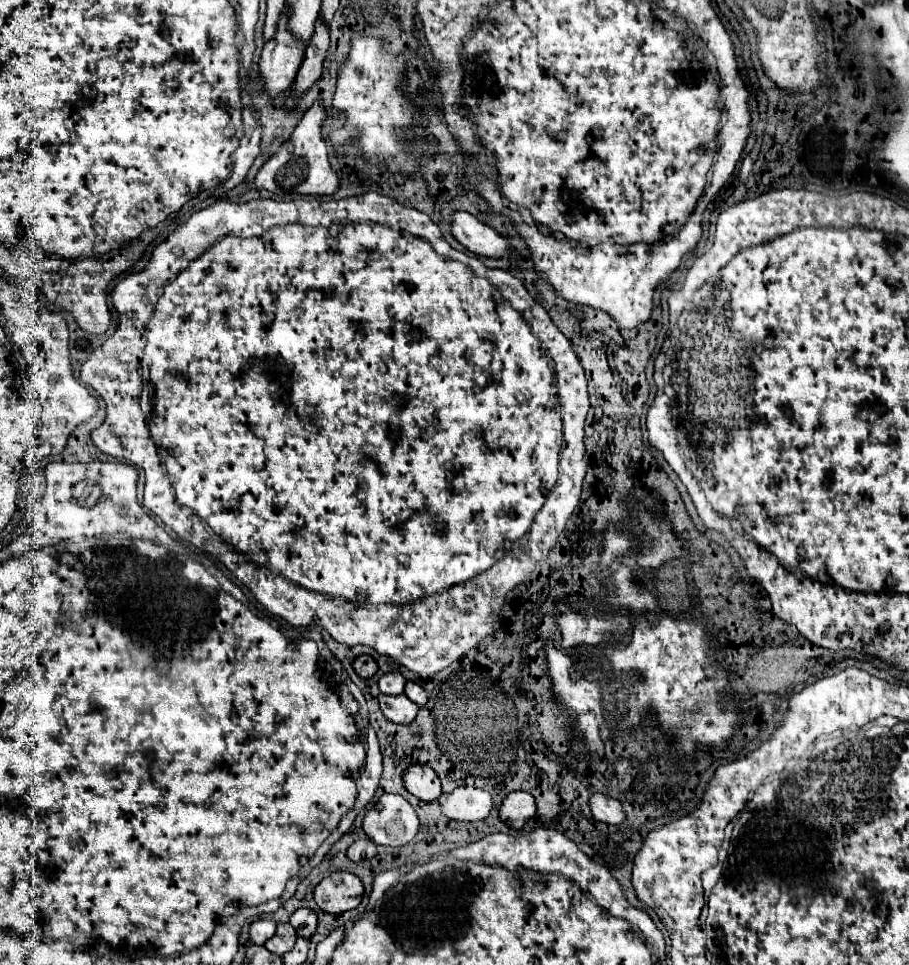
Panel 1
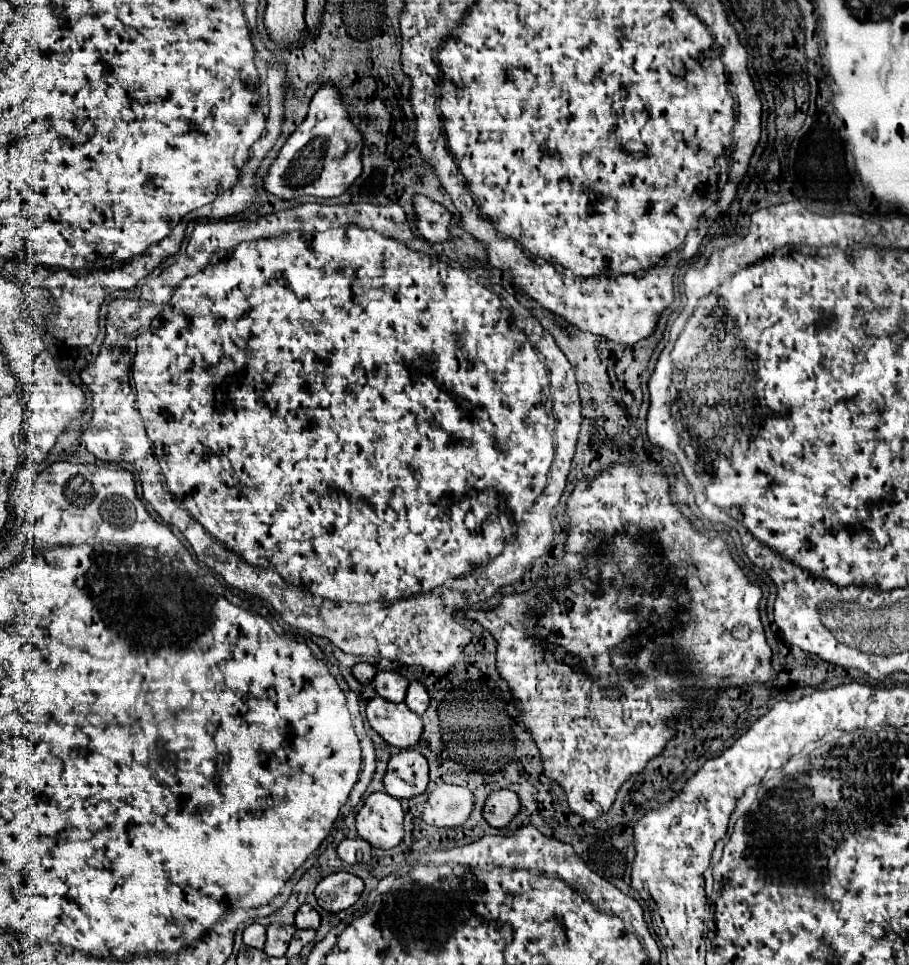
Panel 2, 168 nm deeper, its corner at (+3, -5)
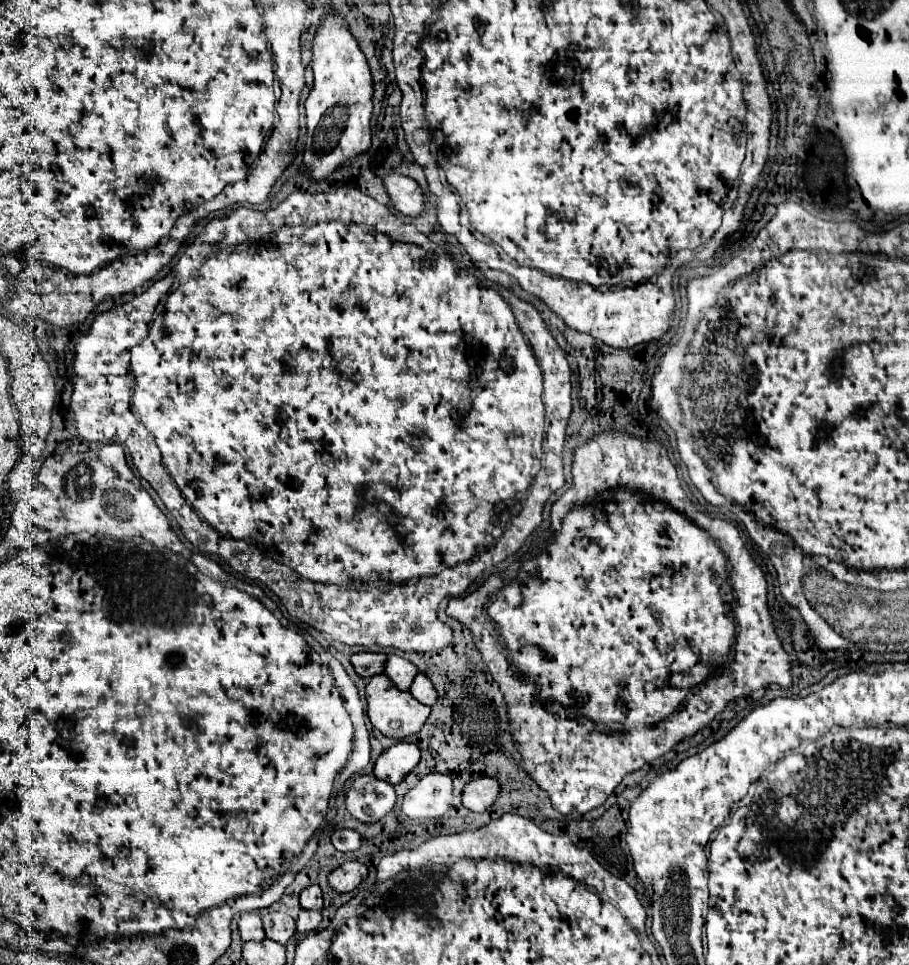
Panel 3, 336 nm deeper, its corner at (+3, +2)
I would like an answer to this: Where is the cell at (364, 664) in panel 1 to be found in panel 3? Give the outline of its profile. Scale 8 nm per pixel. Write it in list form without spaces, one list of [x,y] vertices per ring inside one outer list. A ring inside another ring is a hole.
[[[356,653],[350,657],[350,663],[354,665],[354,669],[360,677],[372,679],[374,675],[380,675],[384,671],[386,655],[382,655],[382,653]]]

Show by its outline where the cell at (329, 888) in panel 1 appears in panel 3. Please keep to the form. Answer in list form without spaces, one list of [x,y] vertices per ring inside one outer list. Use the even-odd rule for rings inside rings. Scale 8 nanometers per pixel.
[[[348,861],[328,875],[328,885],[336,893],[350,893],[366,879],[366,875],[368,875],[368,869],[364,863]]]

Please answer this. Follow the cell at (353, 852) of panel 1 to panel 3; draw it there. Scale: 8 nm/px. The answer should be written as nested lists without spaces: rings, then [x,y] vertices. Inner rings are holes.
[[[338,829],[332,833],[332,845],[342,853],[356,851],[362,845],[362,837],[354,829]]]

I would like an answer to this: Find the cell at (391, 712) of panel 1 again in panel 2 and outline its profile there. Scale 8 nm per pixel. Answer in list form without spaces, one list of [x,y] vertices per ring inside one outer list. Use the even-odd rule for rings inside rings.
[[[374,696],[366,704],[366,718],[372,730],[396,748],[414,746],[424,730],[422,718],[414,714],[404,702],[396,704],[380,696]]]

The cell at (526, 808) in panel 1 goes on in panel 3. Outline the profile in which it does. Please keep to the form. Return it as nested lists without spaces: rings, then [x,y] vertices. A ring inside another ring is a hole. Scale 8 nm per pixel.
[[[480,777],[476,781],[470,781],[464,787],[462,803],[470,811],[482,813],[488,807],[492,807],[498,797],[500,797],[500,783],[496,779],[490,779],[490,777]]]

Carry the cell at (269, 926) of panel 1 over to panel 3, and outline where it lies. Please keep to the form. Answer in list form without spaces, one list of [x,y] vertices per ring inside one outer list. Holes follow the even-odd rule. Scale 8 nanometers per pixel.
[[[244,913],[238,921],[238,927],[240,927],[242,941],[262,941],[266,937],[262,919],[256,913]]]

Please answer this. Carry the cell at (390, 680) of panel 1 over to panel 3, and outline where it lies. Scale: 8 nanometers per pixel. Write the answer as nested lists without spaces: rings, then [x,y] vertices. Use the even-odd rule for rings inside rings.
[[[390,655],[384,667],[384,675],[388,675],[388,679],[392,679],[392,683],[400,687],[400,691],[410,689],[416,673],[418,673],[416,665],[412,665],[408,659],[402,659],[398,655]]]

